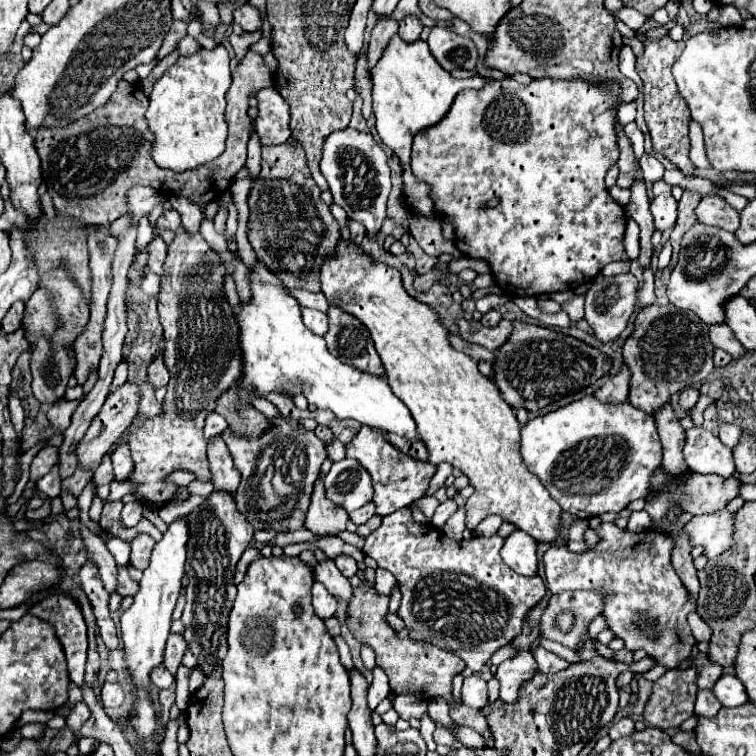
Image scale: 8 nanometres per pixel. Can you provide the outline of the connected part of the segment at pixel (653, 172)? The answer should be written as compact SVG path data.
M643 154L641 160L639 160L639 166L641 166L641 170L643 170L645 182L659 182L659 180L663 180L665 168L663 168L663 164L661 164L657 158Z

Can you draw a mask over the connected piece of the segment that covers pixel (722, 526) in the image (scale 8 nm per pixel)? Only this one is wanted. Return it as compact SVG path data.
M727 510L693 516L687 522L687 536L691 536L691 542L699 542L699 546L703 546L704 555L709 559L719 556L731 546L731 534L733 514Z

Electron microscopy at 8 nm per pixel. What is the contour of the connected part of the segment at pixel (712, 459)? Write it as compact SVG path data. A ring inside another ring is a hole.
M705 428L685 430L687 442L683 444L683 456L687 466L699 474L719 474L729 478L735 470L731 450L725 448L715 434Z

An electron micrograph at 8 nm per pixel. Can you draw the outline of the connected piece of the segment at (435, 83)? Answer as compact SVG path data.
M395 34L387 48L383 50L383 56L377 60L375 70L371 70L373 78L373 114L377 118L377 132L383 144L387 144L401 160L403 164L403 182L405 182L405 194L407 194L407 204L421 214L433 218L435 210L429 198L429 188L425 182L415 180L409 168L409 154L411 154L411 140L413 136L427 128L437 124L449 110L453 98L465 90L465 88L483 88L491 84L493 80L483 78L479 74L473 74L471 78L457 80L453 78L447 70L439 68L435 64L435 58L431 56L431 50L427 48L427 42L415 40L407 44L401 40L399 34Z

